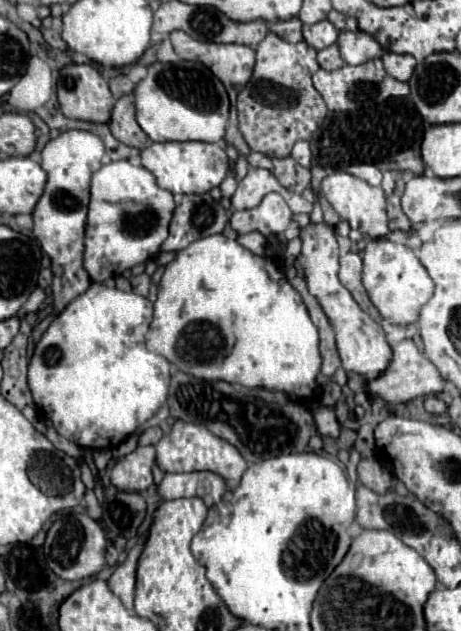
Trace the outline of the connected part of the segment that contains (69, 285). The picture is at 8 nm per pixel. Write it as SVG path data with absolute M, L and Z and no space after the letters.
M70 129L50 139L42 149L42 169L46 171L46 187L32 211L34 237L52 261L52 291L54 313L60 313L74 297L82 295L90 287L90 275L82 265L84 253L84 229L90 199L90 175L100 169L104 155L104 143L90 131Z

